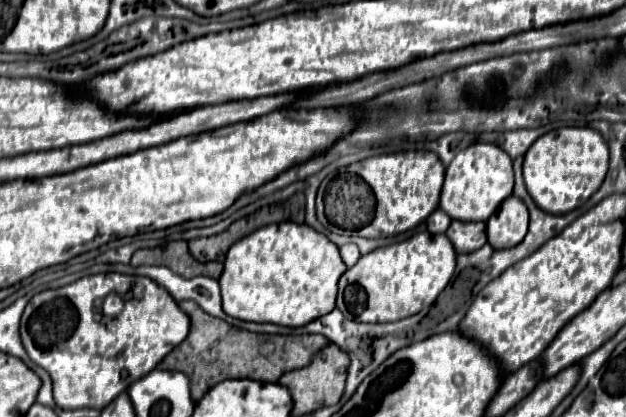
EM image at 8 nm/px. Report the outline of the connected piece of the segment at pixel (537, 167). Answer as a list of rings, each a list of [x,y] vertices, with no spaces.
[[[561,127],[541,135],[525,153],[523,177],[533,201],[547,213],[569,213],[583,205],[603,183],[609,169],[609,147],[591,127]]]

